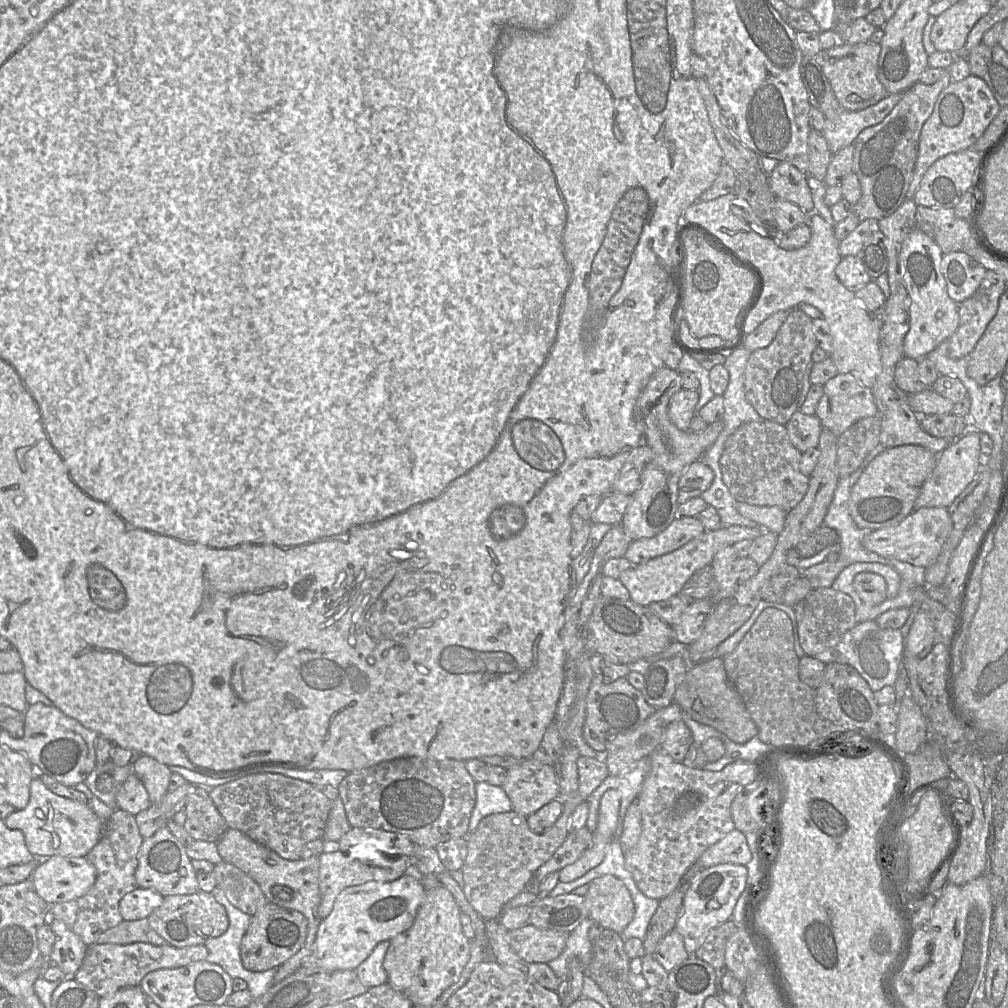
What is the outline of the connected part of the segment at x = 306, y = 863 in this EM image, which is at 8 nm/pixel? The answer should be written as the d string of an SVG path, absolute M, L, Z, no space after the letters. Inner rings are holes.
M229 827L216 844L223 861L233 864L255 880L267 902L299 911L308 921L307 936L303 947L280 965L275 972L274 982L279 983L302 967L314 950L317 930L322 920L318 915L318 907L321 901L319 855L314 855L309 859L286 860L268 847L252 840L240 830Z

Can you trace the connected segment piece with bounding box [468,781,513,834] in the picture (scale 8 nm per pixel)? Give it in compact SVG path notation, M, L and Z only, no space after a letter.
M487 781L476 782L475 791L476 801L469 821L469 834L477 829L484 817L494 813L509 812L513 809L512 802L502 786L492 785Z

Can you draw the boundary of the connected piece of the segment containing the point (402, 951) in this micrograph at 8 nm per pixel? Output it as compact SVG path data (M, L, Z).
M439 887L427 891L411 927L390 940L390 945L383 960L383 968L388 977L388 984L403 993L413 1004L431 1005L449 986L460 977L470 959L471 940L463 934L460 922L461 911L452 894Z

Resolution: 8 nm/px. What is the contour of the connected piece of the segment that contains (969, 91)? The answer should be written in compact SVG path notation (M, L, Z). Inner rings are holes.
M970 74L961 81L952 81L943 89L920 133L918 156L907 192L907 198L914 198L922 177L936 160L949 153L971 148L997 116L1000 109L1001 106L987 83L982 78L973 74Z

